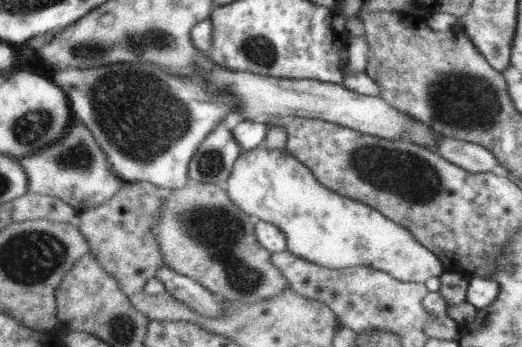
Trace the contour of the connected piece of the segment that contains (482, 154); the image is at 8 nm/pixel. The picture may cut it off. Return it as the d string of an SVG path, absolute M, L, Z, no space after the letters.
M447 135L447 137L453 139L441 139L441 137L437 139L435 153L465 171L472 174L489 174L495 163L498 163L494 155L479 144L464 142L457 139L457 136Z

